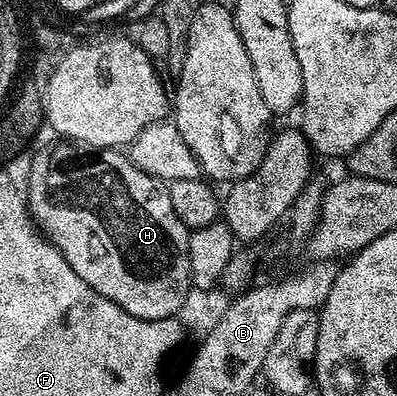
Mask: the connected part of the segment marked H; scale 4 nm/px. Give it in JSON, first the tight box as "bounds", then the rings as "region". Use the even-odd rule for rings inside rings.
{"bounds":[25,145,192,319],"region":[[[63,145],[67,147],[55,147],[52,151],[43,151],[35,159],[31,167],[31,180],[25,186],[25,202],[28,212],[33,220],[34,226],[45,236],[48,243],[51,243],[69,261],[73,273],[85,281],[101,297],[109,297],[125,313],[142,319],[169,319],[178,316],[182,309],[182,302],[192,289],[191,270],[189,269],[189,232],[181,221],[177,221],[177,213],[173,213],[173,204],[169,202],[169,189],[164,180],[155,178],[154,175],[137,169],[137,165],[131,163],[130,158],[119,149],[84,149],[79,145]]]}

